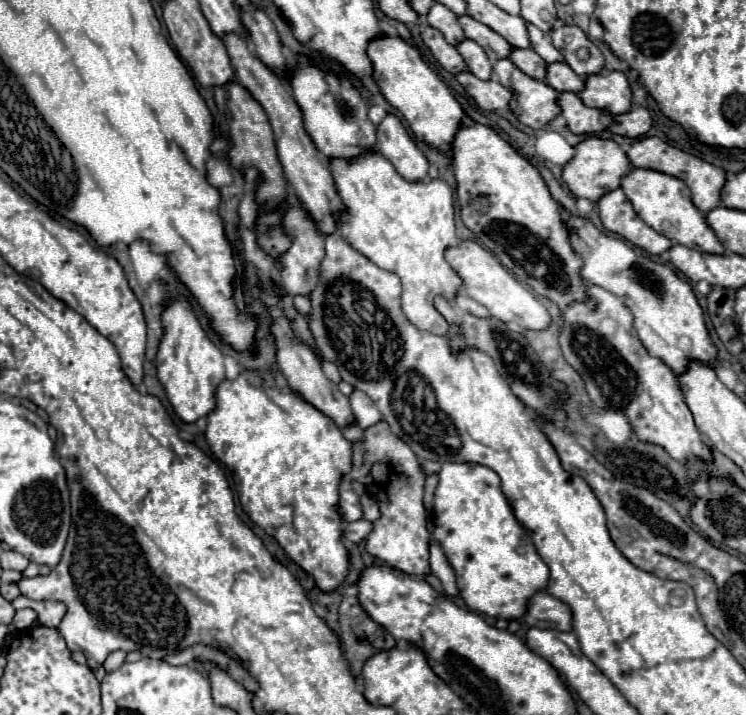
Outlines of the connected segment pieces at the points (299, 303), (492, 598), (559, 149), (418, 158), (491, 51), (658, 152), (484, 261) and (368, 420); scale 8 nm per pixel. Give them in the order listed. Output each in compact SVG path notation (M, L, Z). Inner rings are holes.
M295 296L295 298L293 298L293 306L295 306L295 310L297 310L301 316L305 316L305 318L309 320L309 316L311 316L311 302L309 302L305 296Z
M445 462L439 470L439 484L435 488L435 530L433 538L443 548L449 564L457 576L457 588L471 610L493 618L519 620L527 612L527 602L531 594L547 588L549 570L539 558L529 532L517 522L511 502L507 502L499 476L485 466L465 464L465 462Z
M545 132L535 142L537 154L553 164L565 166L565 162L573 156L573 146L567 144L567 140L557 132Z
M389 114L377 126L375 150L385 156L405 180L421 182L427 178L429 162L413 142L413 138L407 134L405 126L399 122L397 116Z
M467 14L459 16L459 24L461 24L465 36L471 38L471 40L475 40L485 50L485 54L489 56L491 62L507 58L511 54L511 50L513 50L511 44L505 38L501 38L497 32L493 32L489 26L473 20Z
M643 136L643 138L637 138L629 152L627 152L627 158L631 160L631 164L635 168L651 168L651 170L657 170L657 172L663 172L663 174L669 174L669 176L675 176L679 180L683 180L689 190L691 190L691 196L693 196L693 204L701 210L701 212L709 212L713 210L715 206L719 206L721 198L719 198L719 192L725 184L725 172L697 156L691 156L679 148L673 148L669 144L665 144L661 138L657 136Z
M467 240L457 248L447 248L445 258L453 266L453 270L463 278L465 294L471 296L473 300L477 300L479 304L483 304L491 312L493 318L497 318L501 322L517 322L525 330L537 330L537 332L547 330L551 326L553 320L551 320L547 308L539 302L539 298L535 298L535 294L531 290L527 290L523 284L519 284L515 280L515 276L509 274L509 270L501 266L501 262L495 258L495 254L481 248L477 242Z
M353 390L353 394L349 396L349 402L351 402L351 410L353 410L353 414L355 414L355 418L363 430L381 420L377 406L373 404L373 400L365 392Z

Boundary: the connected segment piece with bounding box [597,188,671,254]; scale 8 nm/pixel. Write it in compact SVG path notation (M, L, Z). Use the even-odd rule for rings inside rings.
M615 188L607 194L603 194L597 200L599 208L599 218L601 224L609 230L619 234L621 238L629 240L631 244L643 248L649 254L661 254L669 250L671 240L665 238L663 234L655 232L651 226L647 226L633 210L631 202L623 194L621 188Z

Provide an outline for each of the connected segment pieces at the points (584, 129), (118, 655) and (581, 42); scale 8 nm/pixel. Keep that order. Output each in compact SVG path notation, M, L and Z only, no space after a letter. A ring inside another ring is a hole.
M561 92L559 98L561 116L567 120L567 128L573 134L593 134L609 128L613 122L613 116L599 108L585 106L575 92Z
M115 650L115 652L111 652L109 656L107 656L107 660L105 660L105 670L107 672L111 672L111 670L117 670L123 662L125 662L125 656L127 656L127 652L125 650Z
M555 26L549 32L553 46L563 54L565 62L571 66L571 70L579 76L595 74L603 70L603 54L593 42L585 36L585 32L579 26Z

